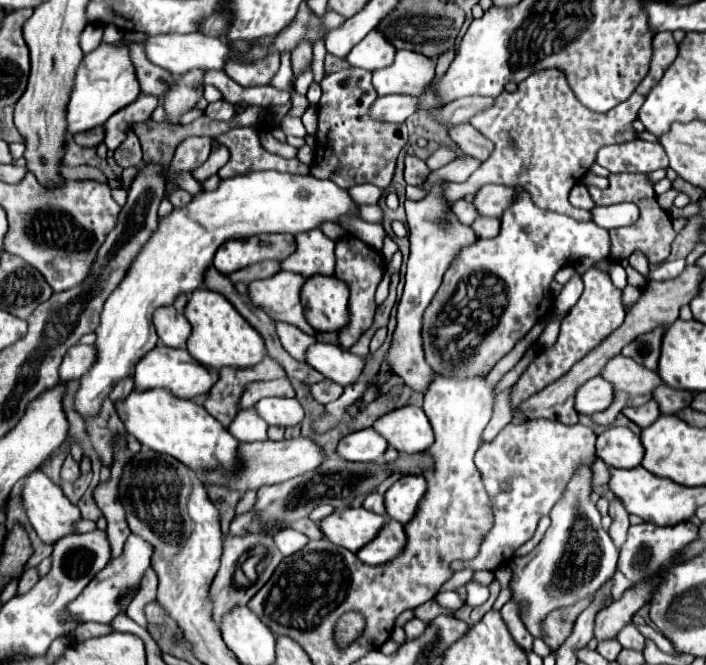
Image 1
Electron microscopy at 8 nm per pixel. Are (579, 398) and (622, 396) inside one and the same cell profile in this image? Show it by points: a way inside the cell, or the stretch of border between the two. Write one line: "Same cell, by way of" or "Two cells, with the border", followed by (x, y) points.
Two cells, with the border (591, 417), (593, 414), (607, 409), (611, 405), (611, 400), (613, 400), (613, 388), (611, 388), (610, 383), (599, 376)

